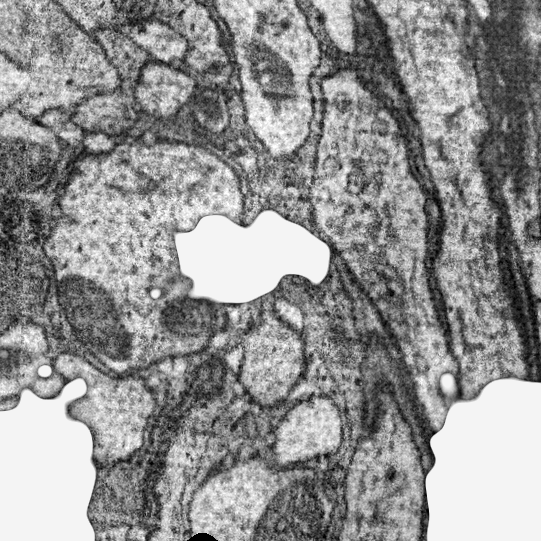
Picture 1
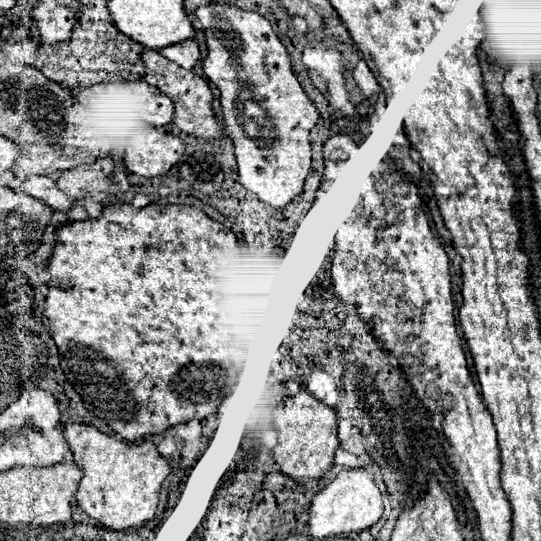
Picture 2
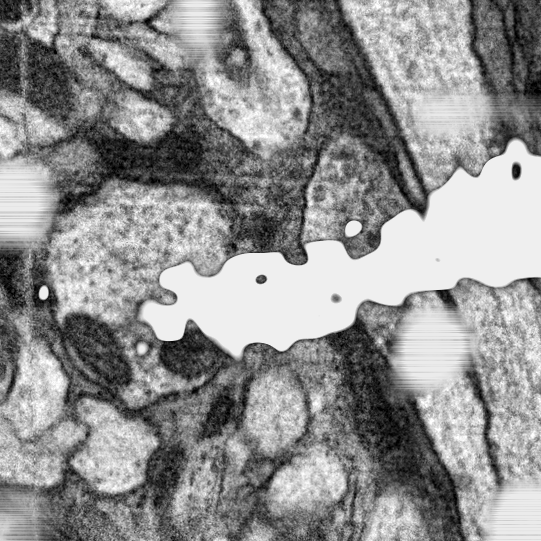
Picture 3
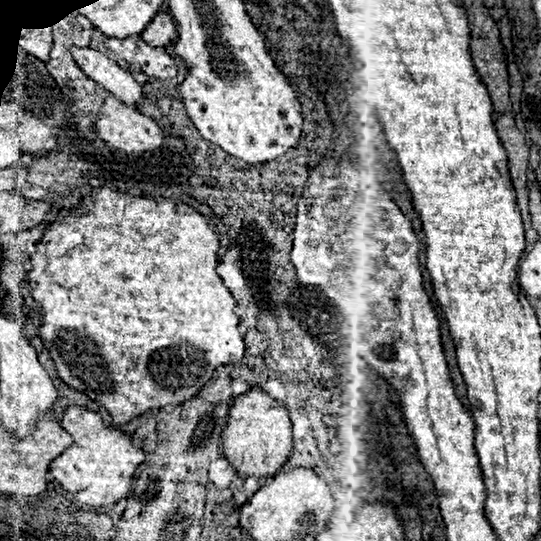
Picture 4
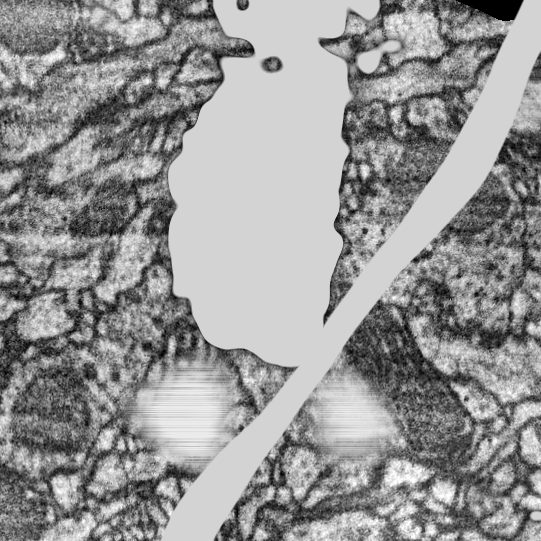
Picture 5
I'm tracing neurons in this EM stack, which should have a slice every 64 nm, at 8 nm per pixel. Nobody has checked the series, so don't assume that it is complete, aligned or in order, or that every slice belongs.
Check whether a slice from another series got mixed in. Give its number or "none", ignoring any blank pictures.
5

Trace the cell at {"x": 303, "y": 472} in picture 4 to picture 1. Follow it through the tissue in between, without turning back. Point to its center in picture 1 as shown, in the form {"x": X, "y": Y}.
{"x": 312, "y": 428}

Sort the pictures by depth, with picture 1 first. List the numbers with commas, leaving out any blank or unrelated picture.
1, 2, 3, 4

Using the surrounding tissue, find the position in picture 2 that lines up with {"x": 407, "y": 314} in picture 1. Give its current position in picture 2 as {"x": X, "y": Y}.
{"x": 438, "y": 375}

